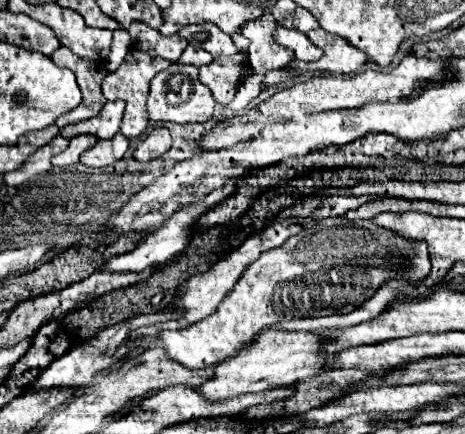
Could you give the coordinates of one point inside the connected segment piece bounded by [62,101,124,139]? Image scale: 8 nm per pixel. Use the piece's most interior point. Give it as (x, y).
(106, 124)

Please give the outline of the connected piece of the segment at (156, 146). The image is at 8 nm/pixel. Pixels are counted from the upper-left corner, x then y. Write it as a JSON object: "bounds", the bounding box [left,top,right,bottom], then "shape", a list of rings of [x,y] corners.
{"bounds":[134,127,172,161],"shape":[[[156,127],[148,133],[146,139],[140,141],[140,145],[136,147],[134,151],[134,159],[136,161],[152,161],[152,159],[160,159],[172,145],[172,139],[170,139],[170,133],[166,127]]]}

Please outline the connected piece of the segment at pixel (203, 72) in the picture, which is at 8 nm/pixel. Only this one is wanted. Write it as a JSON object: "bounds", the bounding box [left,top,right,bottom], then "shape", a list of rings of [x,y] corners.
{"bounds":[200,51,248,105],"shape":[[[240,51],[234,57],[214,59],[210,65],[200,67],[200,83],[204,83],[214,99],[222,105],[228,105],[234,99],[236,81],[242,77],[242,71],[248,71],[246,53]]]}

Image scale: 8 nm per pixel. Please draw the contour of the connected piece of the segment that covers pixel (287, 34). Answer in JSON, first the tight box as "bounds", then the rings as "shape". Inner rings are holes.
{"bounds":[276,27,322,61],"shape":[[[278,27],[276,29],[276,43],[292,49],[296,59],[300,59],[300,61],[318,61],[322,57],[322,51],[300,31]]]}

